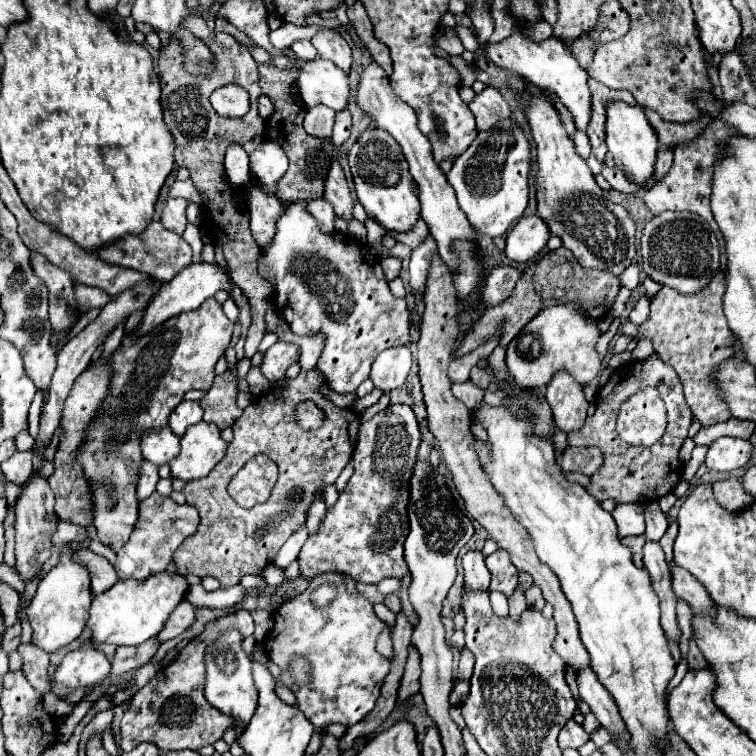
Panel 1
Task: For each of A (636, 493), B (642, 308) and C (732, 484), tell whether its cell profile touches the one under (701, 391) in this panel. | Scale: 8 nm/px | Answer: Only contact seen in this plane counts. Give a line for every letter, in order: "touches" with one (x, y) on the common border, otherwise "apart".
A: touches (679, 378)
B: touches (648, 314)
C: apart

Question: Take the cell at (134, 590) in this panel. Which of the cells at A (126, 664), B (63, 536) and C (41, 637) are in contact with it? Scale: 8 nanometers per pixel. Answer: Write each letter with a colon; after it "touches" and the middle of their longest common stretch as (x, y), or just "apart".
A: touches (136, 644)
B: apart
C: touches (88, 614)

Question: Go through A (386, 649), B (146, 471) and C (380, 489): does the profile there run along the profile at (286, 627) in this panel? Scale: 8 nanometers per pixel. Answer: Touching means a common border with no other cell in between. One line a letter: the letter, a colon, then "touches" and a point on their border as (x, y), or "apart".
A: touches (377, 649)
B: apart
C: touches (329, 571)

